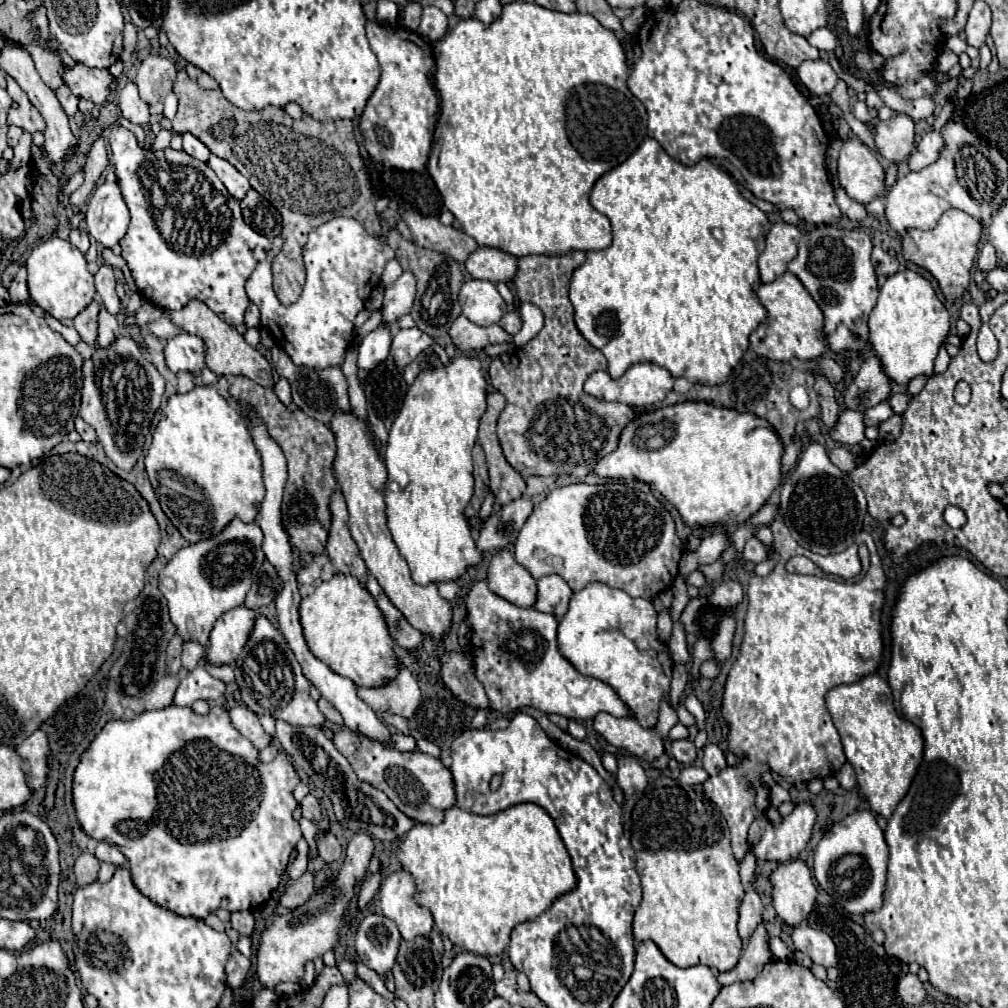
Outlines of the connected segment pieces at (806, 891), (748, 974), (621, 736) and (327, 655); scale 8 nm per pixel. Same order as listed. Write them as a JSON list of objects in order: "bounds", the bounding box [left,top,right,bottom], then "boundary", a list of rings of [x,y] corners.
[{"bounds":[770,859,818,925],"boundary":[[[792,859],[782,863],[770,877],[772,903],[786,925],[800,925],[815,908],[818,889],[806,863]]]},{"bounds":[718,923,772,987],"boundary":[[[760,923],[756,927],[756,931],[752,933],[750,943],[744,947],[738,965],[734,969],[726,971],[726,973],[720,973],[718,975],[718,983],[724,987],[724,985],[736,983],[736,981],[754,979],[760,973],[760,969],[764,969],[764,965],[770,959],[772,959],[772,953],[768,949],[768,933],[766,933],[766,929]]]},{"bounds":[592,713,664,761],"boundary":[[[598,713],[592,727],[614,747],[624,747],[632,755],[654,761],[664,753],[664,741],[654,729],[642,727],[634,717],[614,717]]]},{"bounds":[300,573,398,687],"boundary":[[[336,573],[332,579],[322,581],[302,599],[300,625],[314,657],[324,661],[334,673],[352,679],[358,687],[380,687],[396,675],[398,657],[386,621],[356,577]]]}]

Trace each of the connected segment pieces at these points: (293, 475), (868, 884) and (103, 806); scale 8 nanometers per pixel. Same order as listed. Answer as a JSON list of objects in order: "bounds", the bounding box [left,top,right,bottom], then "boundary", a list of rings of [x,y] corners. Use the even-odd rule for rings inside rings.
[{"bounds":[228,377,338,557],"boundary":[[[234,377],[232,385],[228,387],[228,393],[232,401],[244,403],[258,413],[258,417],[266,423],[268,435],[280,445],[286,457],[288,481],[284,487],[282,501],[282,527],[290,537],[290,545],[300,553],[308,553],[312,557],[320,555],[326,547],[332,523],[332,513],[328,507],[330,495],[338,489],[336,479],[332,479],[332,461],[336,455],[332,431],[324,423],[308,417],[300,409],[290,411],[272,389],[266,389],[250,381],[248,377]]]},{"bounds":[814,811,888,913],"boundary":[[[856,811],[838,821],[814,851],[814,877],[820,887],[846,911],[870,913],[884,905],[888,845],[870,811]]]},{"bounds":[72,705,302,919],"boundary":[[[168,705],[160,711],[144,711],[132,721],[108,721],[104,729],[92,739],[88,749],[80,755],[80,763],[74,769],[72,777],[72,803],[76,809],[76,819],[86,835],[106,841],[112,845],[118,845],[118,849],[128,857],[130,861],[130,873],[134,885],[150,899],[156,901],[160,907],[170,909],[184,917],[198,917],[204,919],[216,909],[224,907],[228,911],[246,911],[262,905],[270,899],[270,893],[278,887],[282,873],[286,871],[288,859],[298,843],[302,839],[298,821],[292,819],[292,811],[298,807],[298,803],[292,797],[292,789],[300,783],[294,767],[288,763],[288,757],[284,751],[280,751],[272,763],[260,763],[258,761],[258,749],[238,733],[238,729],[232,725],[230,717],[226,715],[224,707],[212,707],[208,715],[196,715],[192,709],[180,709],[176,705]]]}]

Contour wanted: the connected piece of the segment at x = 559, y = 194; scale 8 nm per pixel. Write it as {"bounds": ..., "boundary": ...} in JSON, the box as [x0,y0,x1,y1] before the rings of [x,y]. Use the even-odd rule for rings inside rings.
{"bounds":[428,1,648,257],"boundary":[[[514,1],[504,5],[502,15],[490,25],[484,25],[476,19],[462,19],[452,31],[448,31],[448,35],[444,35],[440,41],[434,43],[434,59],[436,59],[434,85],[440,95],[440,119],[434,131],[434,147],[432,147],[432,155],[429,156],[428,173],[434,179],[446,209],[450,209],[458,219],[458,223],[462,225],[462,231],[470,235],[478,245],[498,247],[514,257],[564,255],[570,251],[606,249],[612,243],[610,221],[606,215],[598,213],[590,205],[588,197],[594,183],[604,173],[624,163],[638,149],[638,145],[646,139],[646,123],[648,123],[644,105],[630,93],[626,85],[628,65],[626,65],[624,49],[616,39],[616,35],[610,29],[602,27],[600,21],[588,13],[560,13],[560,11],[544,9],[536,3]]]}

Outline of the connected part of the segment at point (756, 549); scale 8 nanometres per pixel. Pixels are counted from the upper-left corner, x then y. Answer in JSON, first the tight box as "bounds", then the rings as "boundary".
{"bounds":[743,537,768,563],"boundary":[[[750,537],[746,541],[743,550],[743,560],[752,561],[752,563],[762,563],[762,561],[766,561],[766,557],[768,557],[768,547],[762,541],[758,541],[756,537]]]}

